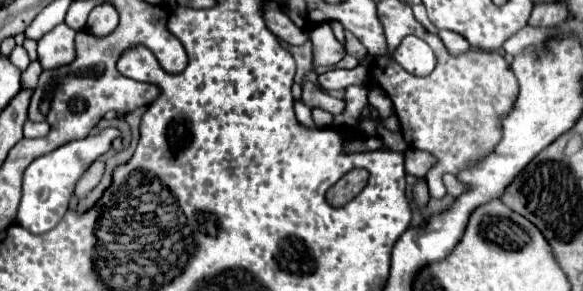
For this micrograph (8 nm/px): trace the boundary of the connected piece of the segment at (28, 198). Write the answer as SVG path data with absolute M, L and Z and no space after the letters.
M105 128L99 134L93 134L93 136L87 136L81 140L73 140L73 142L53 150L51 154L45 154L45 156L33 160L33 164L27 166L25 176L23 176L23 196L21 196L19 210L17 210L17 224L33 234L43 234L43 232L49 232L51 228L55 228L61 222L61 218L65 216L71 194L75 190L75 184L79 182L83 172L99 156L103 156L107 150L111 150L111 144L115 138L121 138L121 132L117 128Z

